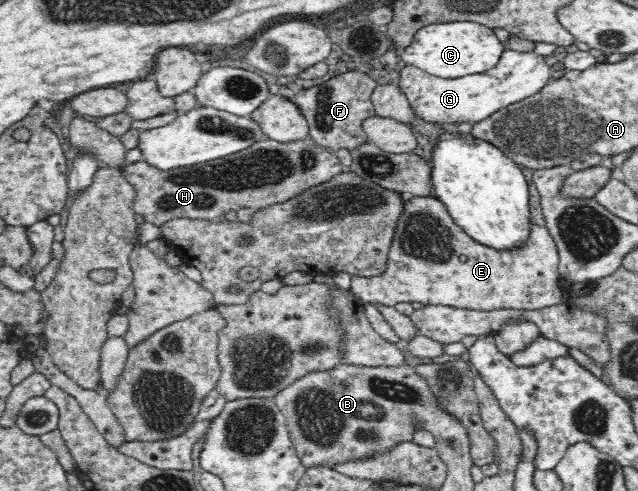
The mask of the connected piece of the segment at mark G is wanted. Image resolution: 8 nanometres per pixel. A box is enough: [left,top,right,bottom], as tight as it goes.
[399,43,556,124]

